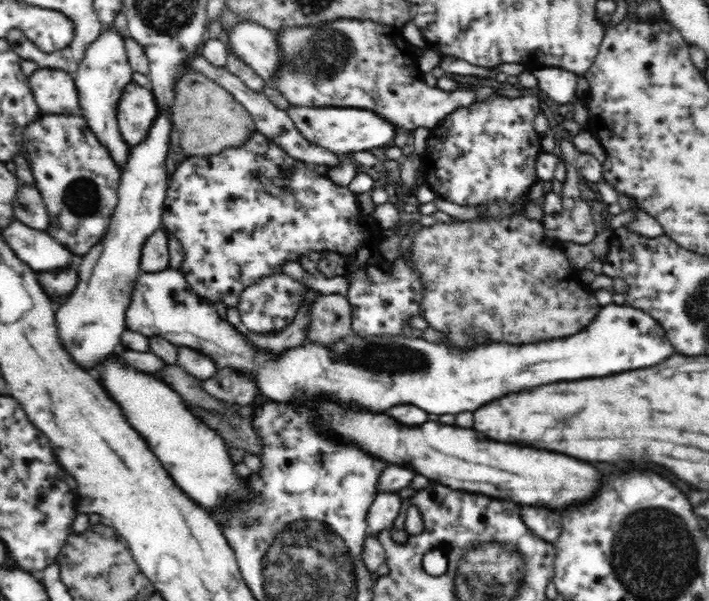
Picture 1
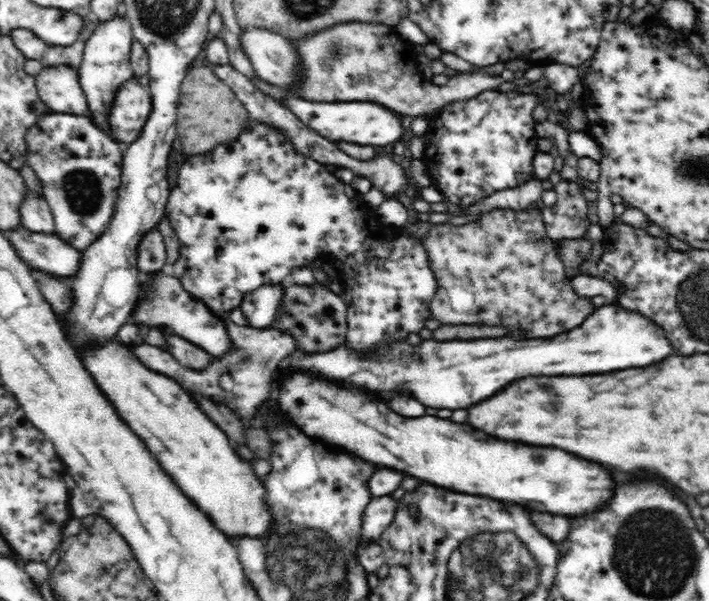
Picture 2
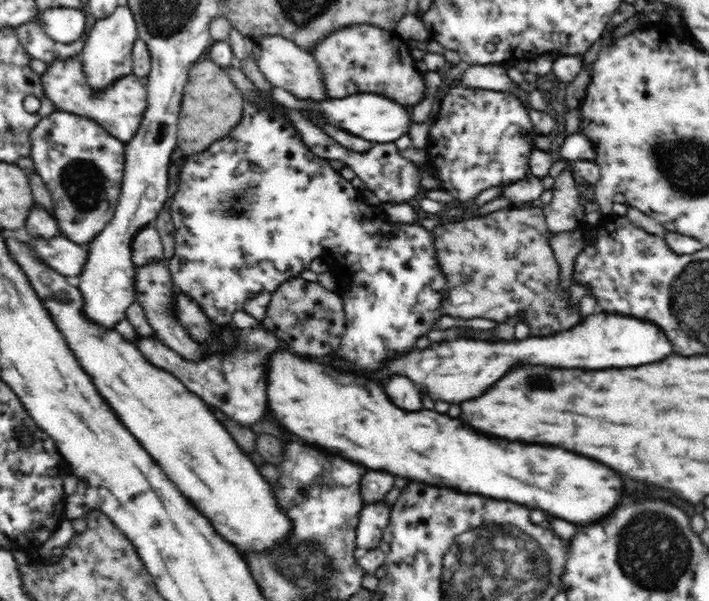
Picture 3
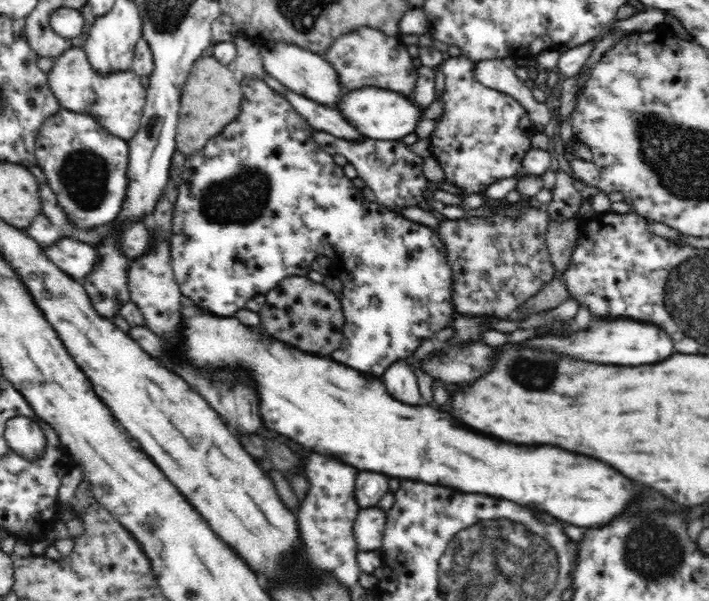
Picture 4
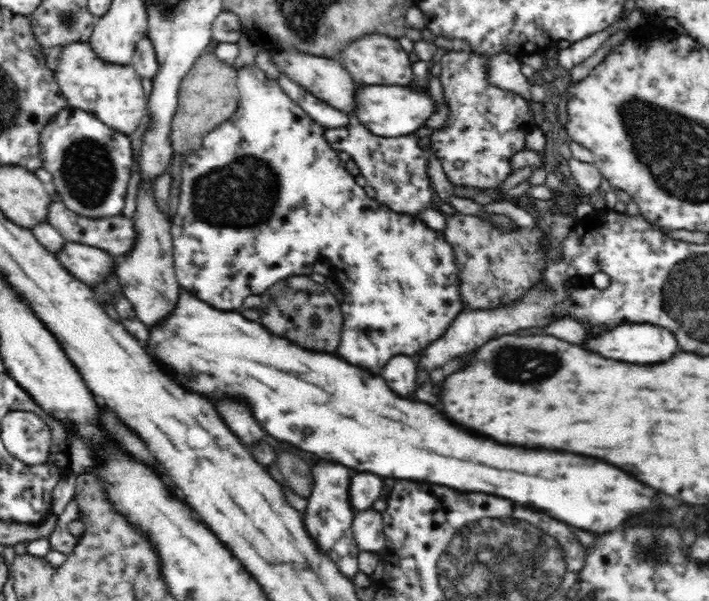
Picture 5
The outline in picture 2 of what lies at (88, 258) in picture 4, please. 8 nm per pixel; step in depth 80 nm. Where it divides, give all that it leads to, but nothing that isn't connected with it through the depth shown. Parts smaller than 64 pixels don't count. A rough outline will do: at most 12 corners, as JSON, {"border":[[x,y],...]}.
{"border":[[24,225],[7,232],[21,259],[38,270],[75,277],[82,251],[56,234]]}

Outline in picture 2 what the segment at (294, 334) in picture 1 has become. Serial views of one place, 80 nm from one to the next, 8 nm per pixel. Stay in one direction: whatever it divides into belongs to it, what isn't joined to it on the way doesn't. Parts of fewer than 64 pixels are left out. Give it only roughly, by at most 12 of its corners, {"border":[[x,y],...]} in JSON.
{"border":[[224,324],[232,348],[204,370],[147,343],[150,370],[252,418],[270,398],[274,366],[297,341],[272,327]]}

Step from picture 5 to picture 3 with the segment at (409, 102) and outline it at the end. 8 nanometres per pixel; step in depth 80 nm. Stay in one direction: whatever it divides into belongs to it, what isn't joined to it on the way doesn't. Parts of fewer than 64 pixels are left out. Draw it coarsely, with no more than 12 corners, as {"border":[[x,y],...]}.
{"border":[[272,86],[290,111],[371,143],[395,142],[413,126],[410,110],[378,91],[316,102]]}

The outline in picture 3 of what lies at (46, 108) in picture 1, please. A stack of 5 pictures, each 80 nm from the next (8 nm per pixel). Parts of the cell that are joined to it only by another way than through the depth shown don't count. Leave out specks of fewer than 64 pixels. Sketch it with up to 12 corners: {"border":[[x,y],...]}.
{"border":[[82,57],[41,74],[56,110],[94,119],[127,143],[146,112],[134,74],[93,90]]}

